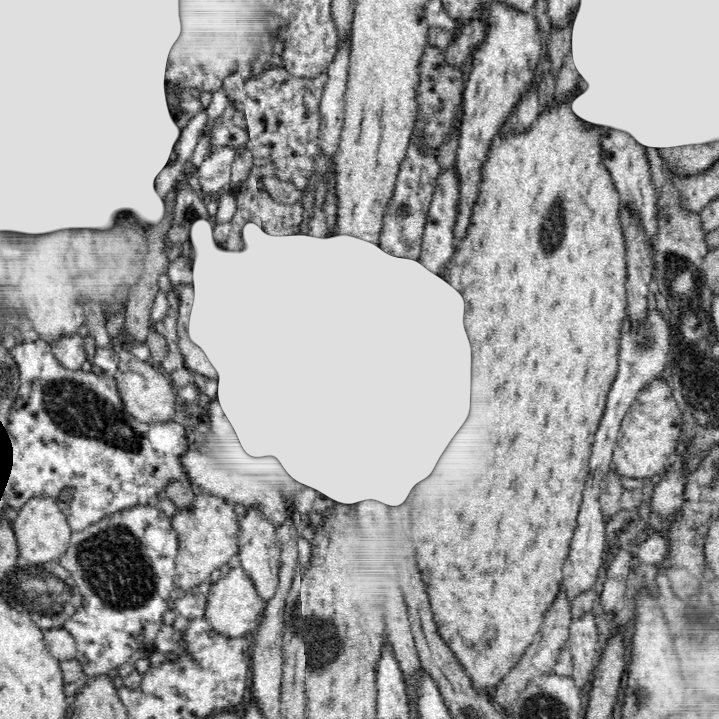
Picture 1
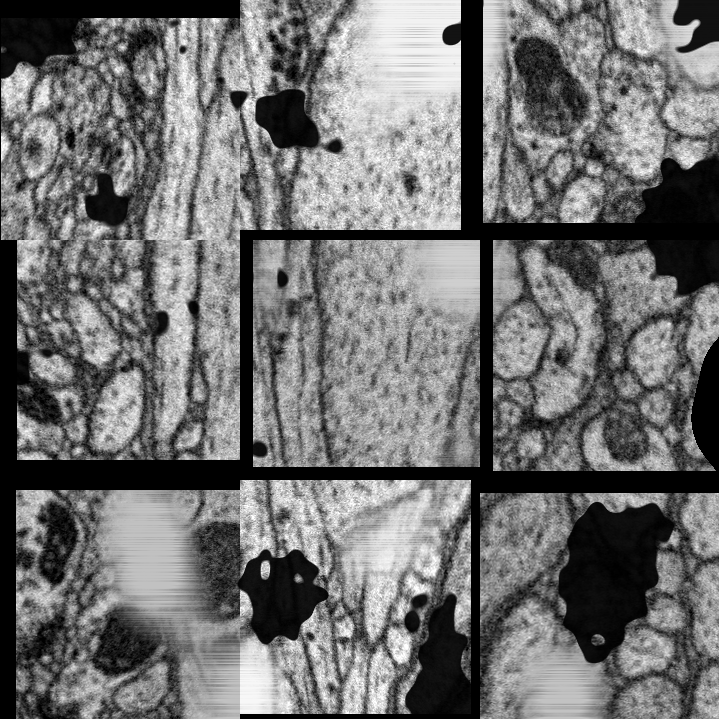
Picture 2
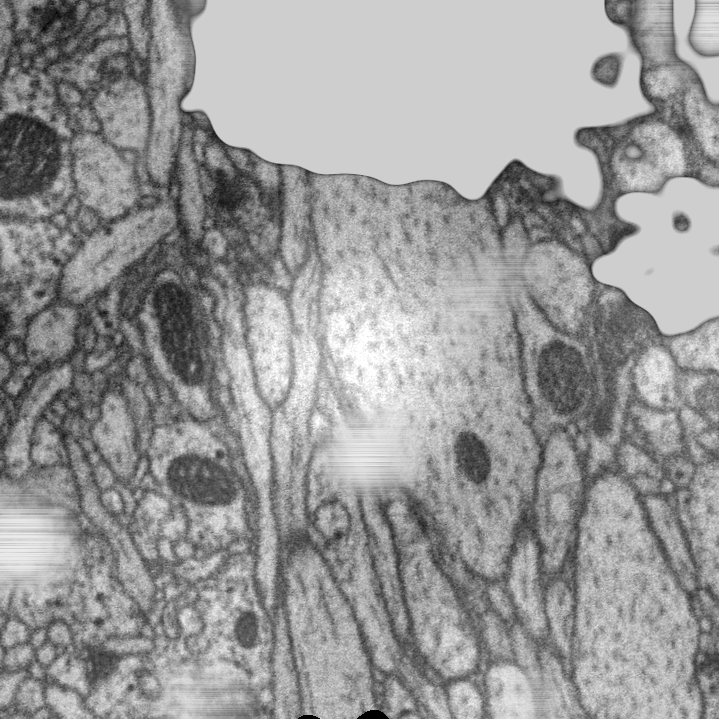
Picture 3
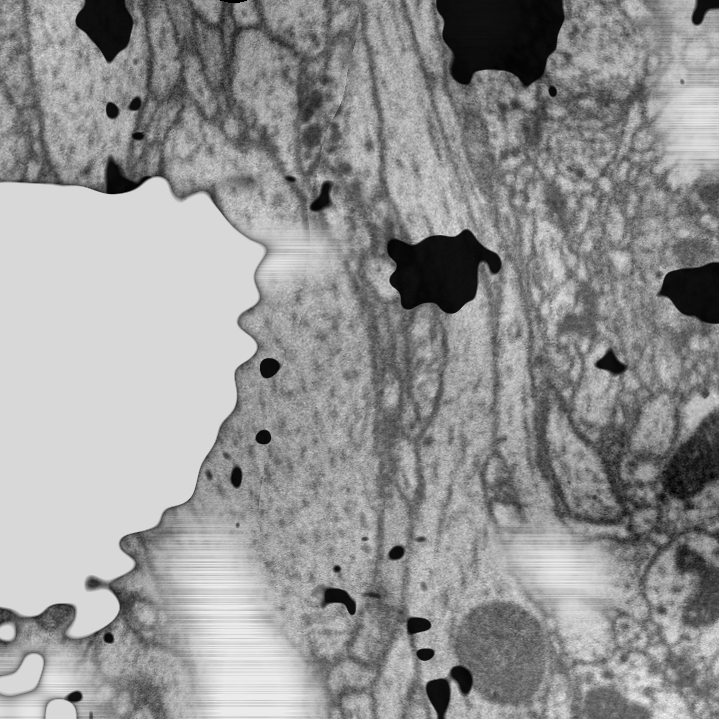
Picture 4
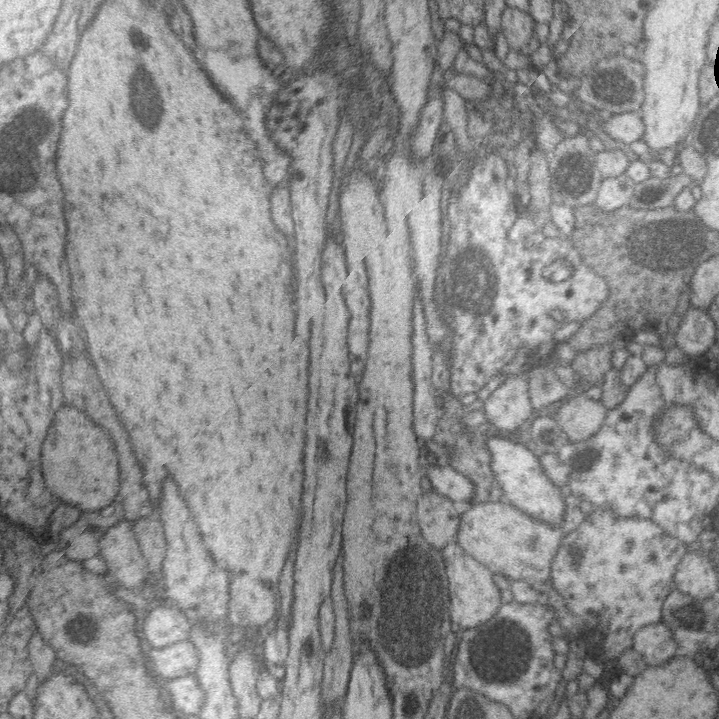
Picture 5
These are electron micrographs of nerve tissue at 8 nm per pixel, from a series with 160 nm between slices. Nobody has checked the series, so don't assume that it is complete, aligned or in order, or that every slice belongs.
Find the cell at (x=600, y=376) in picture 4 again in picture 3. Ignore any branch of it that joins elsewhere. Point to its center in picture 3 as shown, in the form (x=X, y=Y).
(x=113, y=432)

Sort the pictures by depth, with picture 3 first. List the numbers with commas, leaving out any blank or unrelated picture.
3, 1, 4, 2, 5

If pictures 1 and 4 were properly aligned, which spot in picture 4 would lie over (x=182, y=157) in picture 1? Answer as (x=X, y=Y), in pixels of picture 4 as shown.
(x=606, y=168)

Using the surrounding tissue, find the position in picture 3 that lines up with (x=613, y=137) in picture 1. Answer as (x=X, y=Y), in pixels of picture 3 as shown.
(x=550, y=573)

